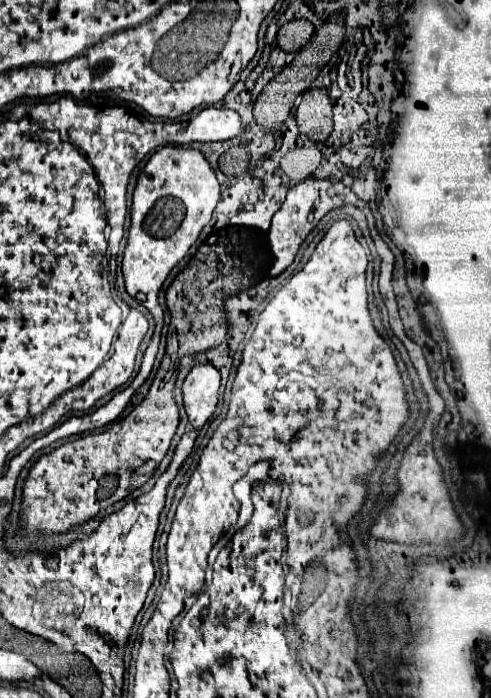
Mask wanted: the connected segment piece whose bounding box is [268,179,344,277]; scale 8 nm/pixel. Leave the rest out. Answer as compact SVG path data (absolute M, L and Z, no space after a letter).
M306 179L298 185L294 185L288 191L286 201L282 203L282 207L276 211L276 215L272 217L272 225L268 231L268 245L270 251L274 255L272 267L270 267L270 277L280 275L296 257L302 241L306 239L306 235L318 225L318 221L330 213L332 209L344 205L344 193L342 193L342 185L332 183L332 181L322 181L322 179Z

